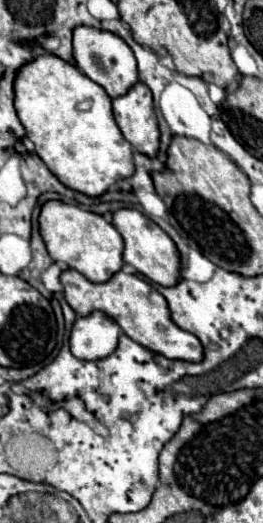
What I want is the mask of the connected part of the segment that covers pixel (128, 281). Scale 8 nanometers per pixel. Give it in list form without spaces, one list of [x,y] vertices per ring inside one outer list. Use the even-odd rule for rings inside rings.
[[[67,269],[61,273],[61,283],[63,283],[63,293],[67,303],[77,315],[89,315],[91,311],[103,311],[111,319],[119,323],[125,335],[129,335],[133,341],[141,343],[153,353],[159,353],[167,359],[183,359],[183,361],[201,361],[203,357],[203,347],[201,341],[183,329],[179,329],[171,317],[169,317],[169,307],[165,297],[145,279],[139,279],[137,275],[129,275],[125,271],[117,271],[109,281],[105,283],[91,283],[85,279],[79,271]]]

